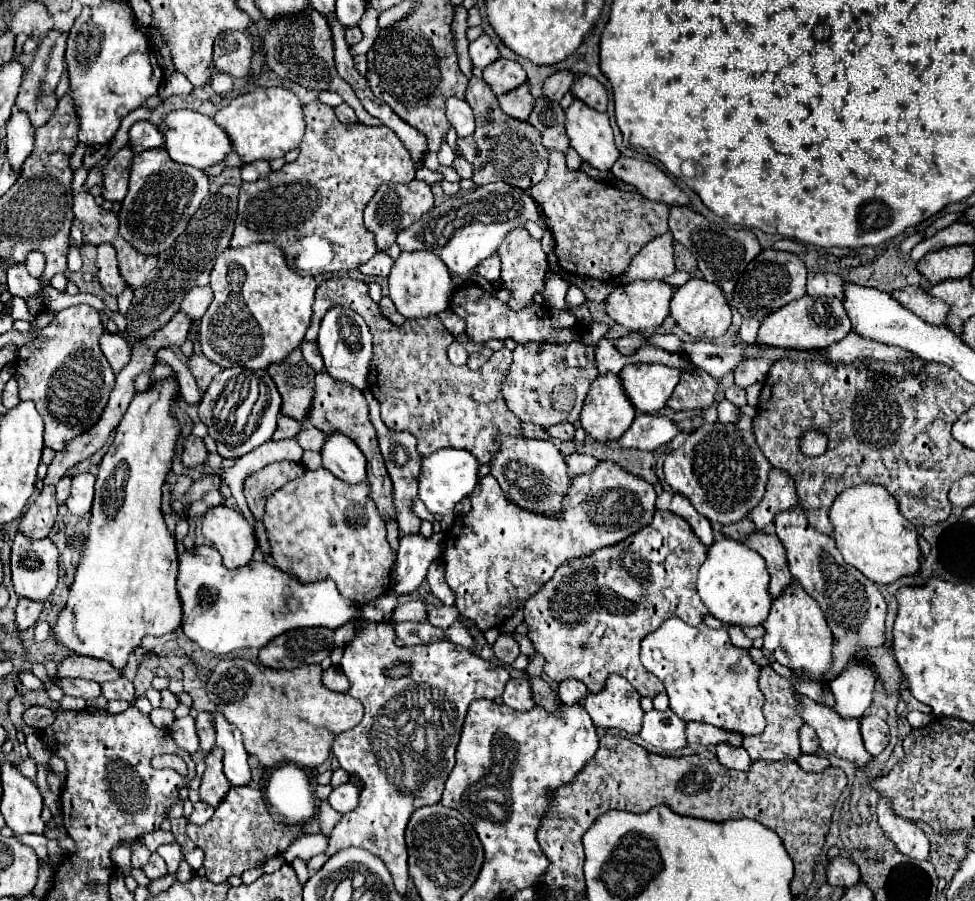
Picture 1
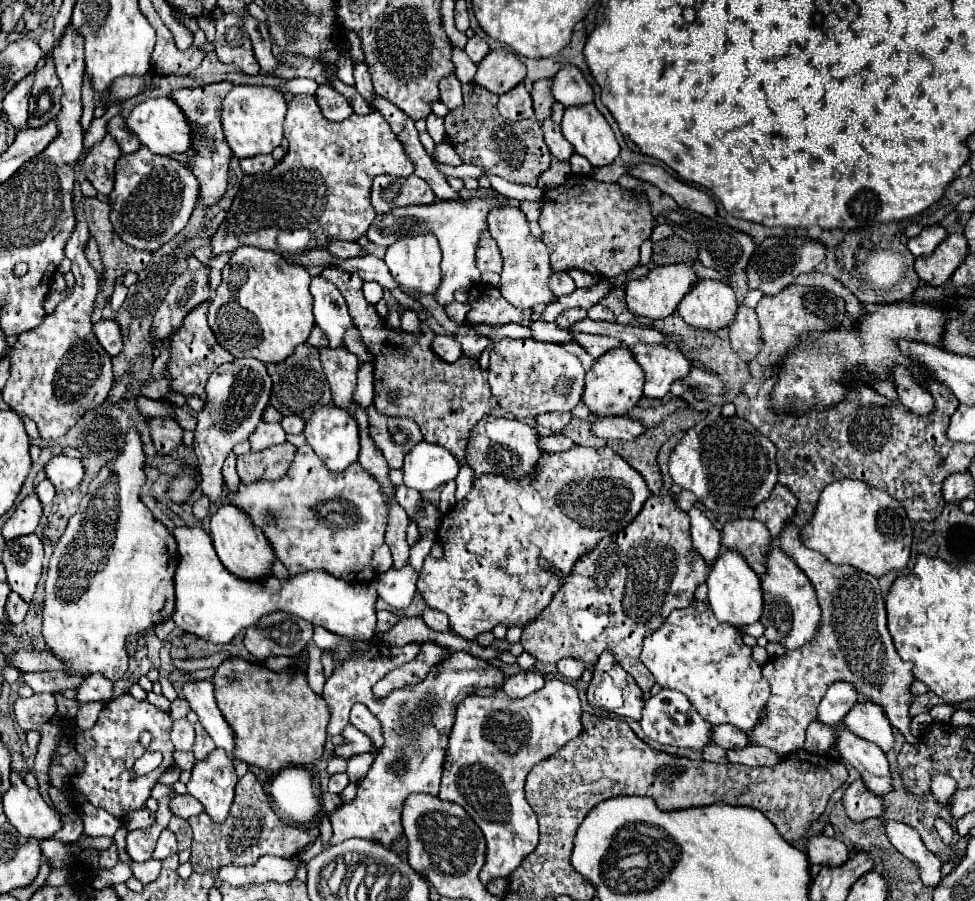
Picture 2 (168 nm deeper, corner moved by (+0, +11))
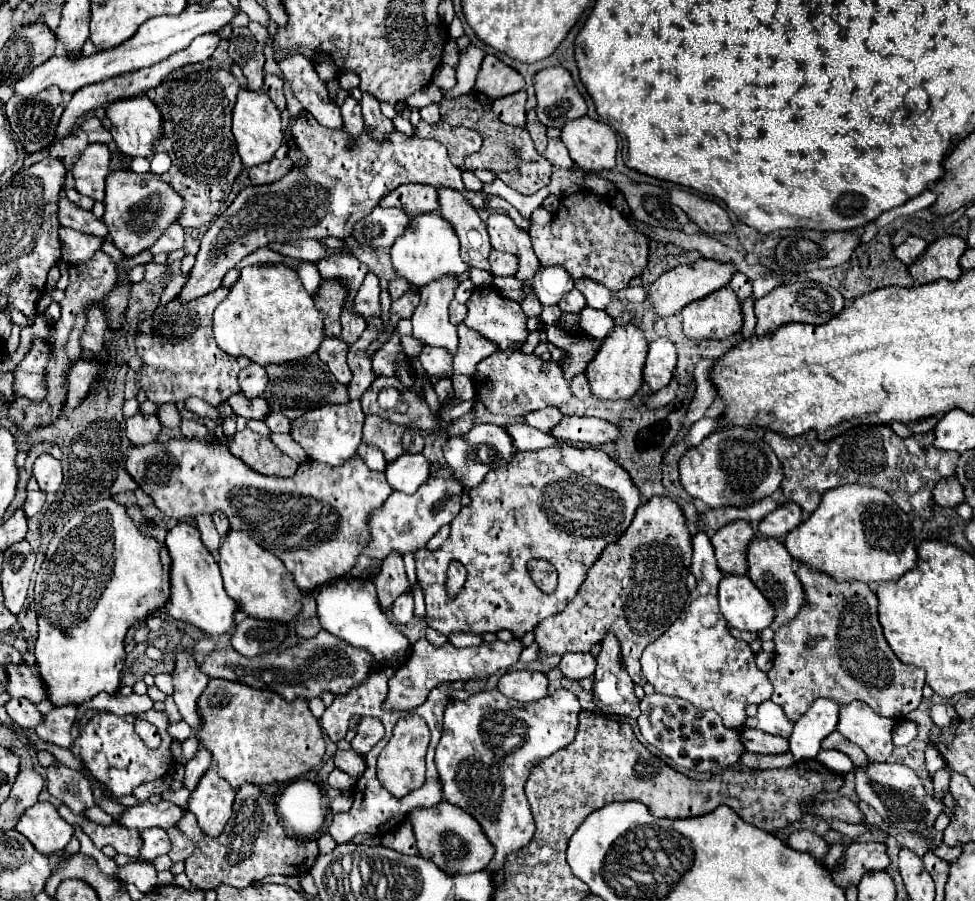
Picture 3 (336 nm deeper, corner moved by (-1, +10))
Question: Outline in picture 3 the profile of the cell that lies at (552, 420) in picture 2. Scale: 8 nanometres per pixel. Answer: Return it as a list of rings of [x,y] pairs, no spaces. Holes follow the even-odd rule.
[[[559,408],[549,410],[535,410],[533,414],[525,414],[525,422],[541,432],[551,432],[559,422],[563,420],[563,414]]]

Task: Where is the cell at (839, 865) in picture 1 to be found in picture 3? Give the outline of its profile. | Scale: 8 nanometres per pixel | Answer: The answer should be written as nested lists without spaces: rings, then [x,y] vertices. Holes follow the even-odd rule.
[[[799,830],[799,832],[789,834],[787,844],[789,844],[791,848],[795,848],[797,852],[807,852],[807,854],[811,854],[811,856],[817,858],[817,860],[825,858],[825,854],[827,854],[829,848],[831,848],[821,836],[817,836],[815,832],[809,832],[809,830]]]

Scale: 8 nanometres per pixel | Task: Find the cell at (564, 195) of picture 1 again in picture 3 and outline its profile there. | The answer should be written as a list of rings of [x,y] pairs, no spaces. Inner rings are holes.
[[[591,190],[565,196],[551,222],[545,226],[531,224],[529,236],[541,266],[561,266],[573,280],[591,278],[609,290],[627,288],[629,280],[647,266],[649,238],[631,226],[605,196]]]

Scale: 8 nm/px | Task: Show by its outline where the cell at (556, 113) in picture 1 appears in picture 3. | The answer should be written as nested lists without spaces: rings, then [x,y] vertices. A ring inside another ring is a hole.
[[[551,138],[549,140],[545,156],[553,166],[561,166],[561,168],[569,168],[569,170],[575,166],[575,162],[569,156],[569,150],[563,146],[563,142],[559,138]]]

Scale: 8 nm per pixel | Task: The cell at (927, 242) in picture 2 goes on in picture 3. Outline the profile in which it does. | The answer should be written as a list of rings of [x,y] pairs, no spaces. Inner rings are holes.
[[[909,236],[901,246],[895,248],[895,256],[909,266],[911,262],[915,262],[915,260],[925,252],[927,246],[929,246],[929,244],[927,244],[923,238],[919,238],[919,236]]]

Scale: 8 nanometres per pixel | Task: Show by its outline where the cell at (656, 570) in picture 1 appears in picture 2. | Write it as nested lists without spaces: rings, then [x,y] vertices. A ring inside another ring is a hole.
[[[652,495],[626,529],[612,537],[604,537],[596,549],[576,563],[572,575],[564,581],[564,587],[556,593],[552,603],[534,623],[524,627],[520,643],[526,653],[534,655],[542,663],[558,663],[562,657],[574,657],[584,661],[586,667],[594,667],[602,651],[612,651],[616,661],[634,677],[638,687],[650,691],[654,677],[638,659],[642,641],[654,633],[674,609],[688,607],[694,601],[696,587],[704,583],[706,577],[706,565],[690,541],[688,513],[684,513],[670,495]]]

